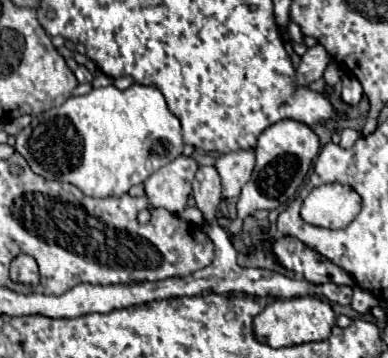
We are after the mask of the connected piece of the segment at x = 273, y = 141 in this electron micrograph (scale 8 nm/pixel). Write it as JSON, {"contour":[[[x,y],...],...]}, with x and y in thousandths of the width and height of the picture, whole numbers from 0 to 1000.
{"contour":[[[729,332],[698,355],[688,355],[662,394],[657,411],[657,478],[647,506],[626,522],[621,550],[611,561],[616,612],[652,601],[668,584],[719,584],[724,573],[745,567],[776,511],[786,506],[807,444],[822,433],[822,377],[786,344],[760,332]]]}

